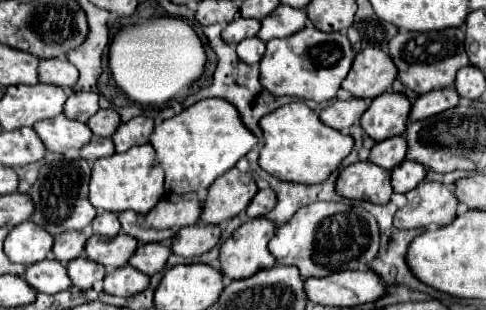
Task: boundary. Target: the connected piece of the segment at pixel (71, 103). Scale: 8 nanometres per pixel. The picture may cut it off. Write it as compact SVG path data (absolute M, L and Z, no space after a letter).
M77 91L73 95L69 95L63 113L69 119L75 121L89 121L99 109L99 95L97 93L85 93L85 91Z

